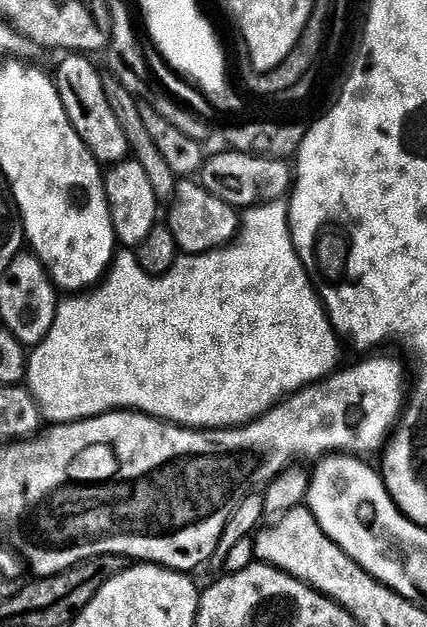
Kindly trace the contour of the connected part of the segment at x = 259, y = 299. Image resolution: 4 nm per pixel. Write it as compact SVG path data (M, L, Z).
M285 199L273 200L245 209L240 216L238 235L225 248L216 248L213 252L204 252L200 256L179 255L174 269L163 276L149 276L140 266L137 255L115 255L110 271L103 276L101 284L84 292L67 295L59 303L52 330L48 330L44 342L33 345L29 353L24 384L36 398L43 417L54 424L71 424L77 420L86 420L90 416L103 416L105 412L129 410L144 412L147 416L157 416L163 422L195 430L236 428L258 419L287 396L293 396L295 392L326 379L340 364L338 340L340 341L339 333L335 332L330 322L326 305L322 303L322 297L318 295L310 273L298 257L290 229L289 203Z

